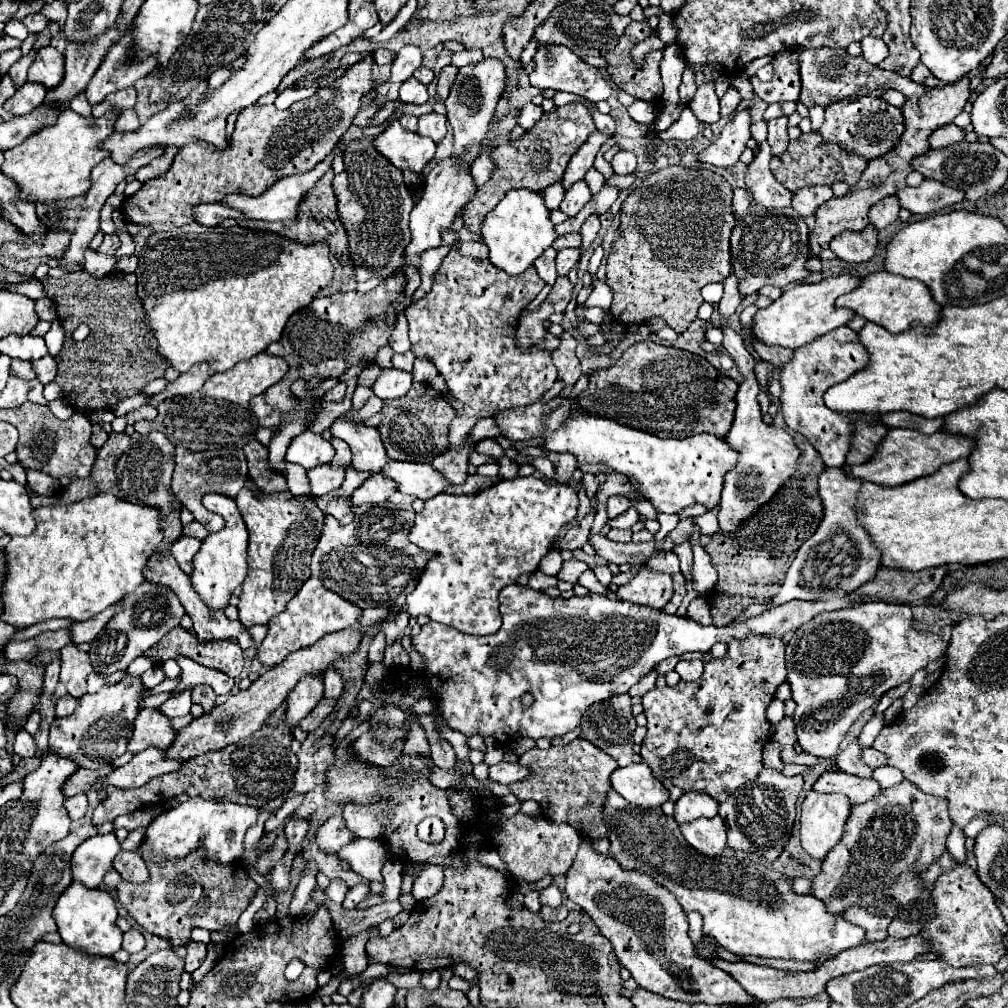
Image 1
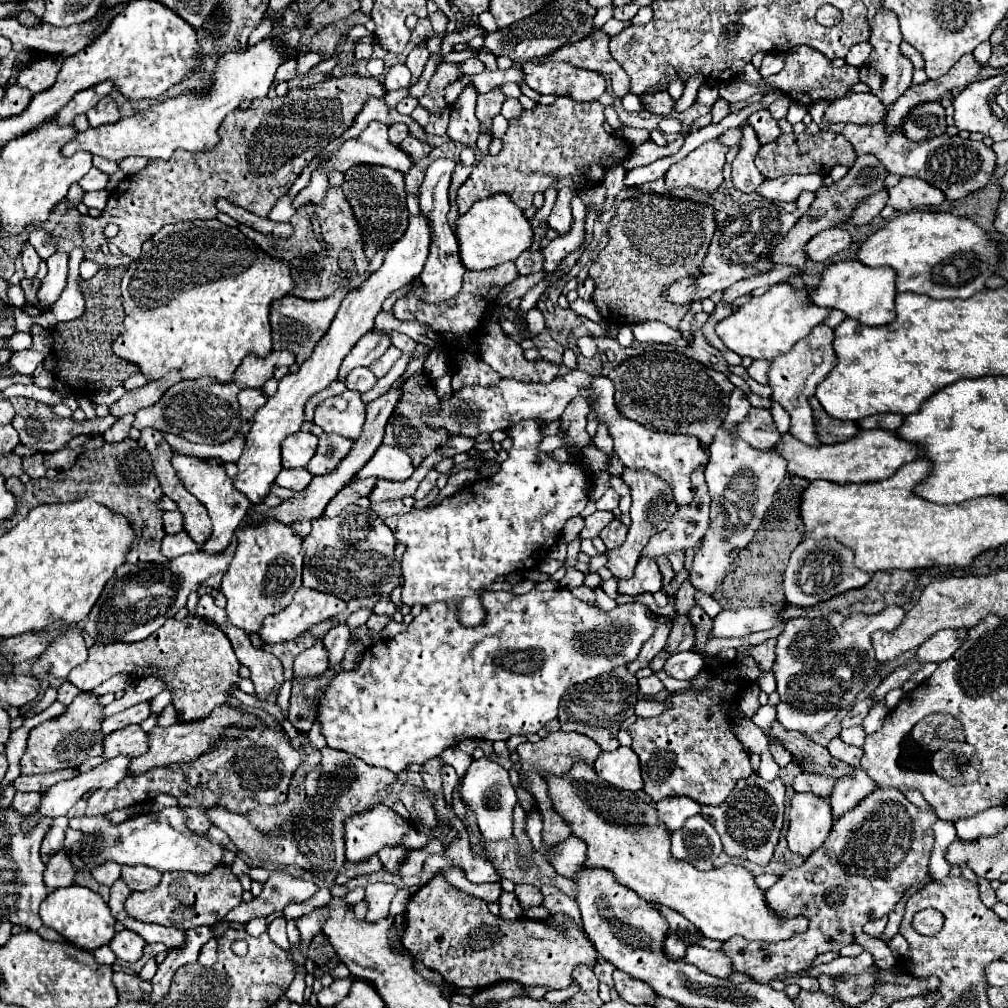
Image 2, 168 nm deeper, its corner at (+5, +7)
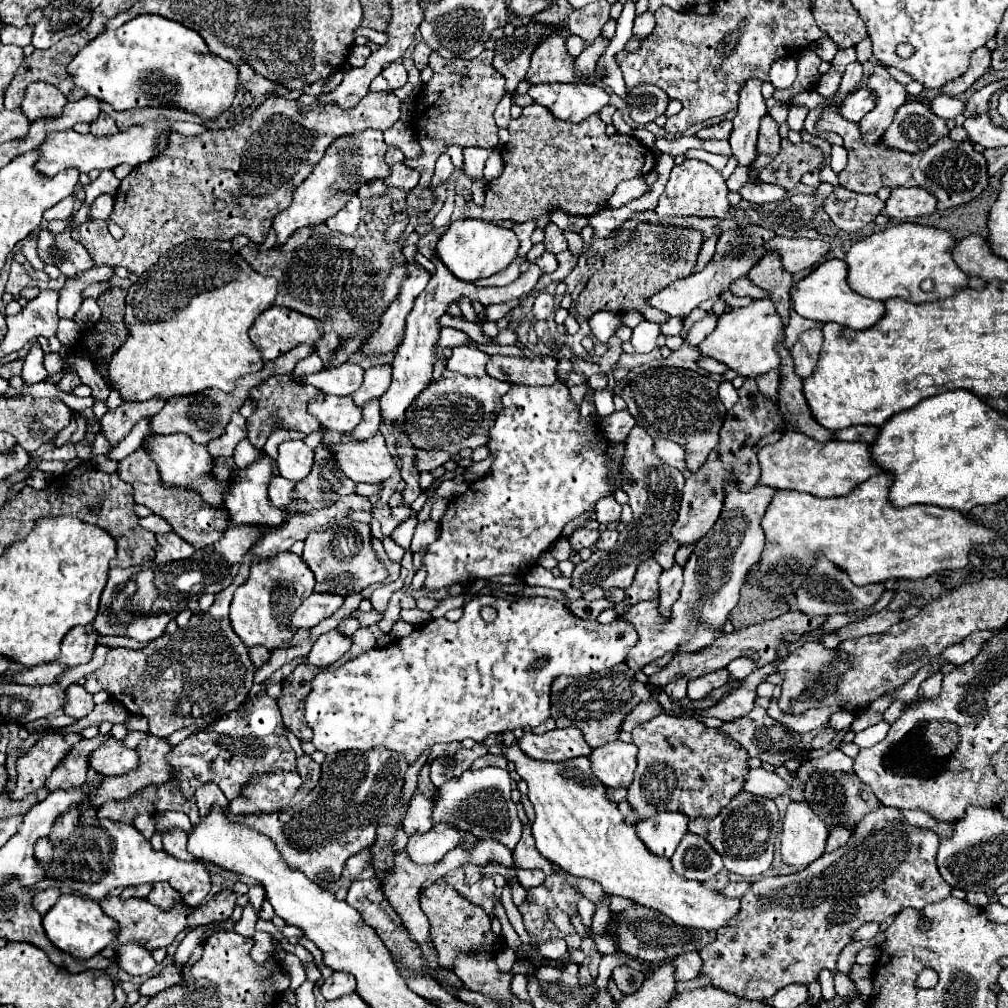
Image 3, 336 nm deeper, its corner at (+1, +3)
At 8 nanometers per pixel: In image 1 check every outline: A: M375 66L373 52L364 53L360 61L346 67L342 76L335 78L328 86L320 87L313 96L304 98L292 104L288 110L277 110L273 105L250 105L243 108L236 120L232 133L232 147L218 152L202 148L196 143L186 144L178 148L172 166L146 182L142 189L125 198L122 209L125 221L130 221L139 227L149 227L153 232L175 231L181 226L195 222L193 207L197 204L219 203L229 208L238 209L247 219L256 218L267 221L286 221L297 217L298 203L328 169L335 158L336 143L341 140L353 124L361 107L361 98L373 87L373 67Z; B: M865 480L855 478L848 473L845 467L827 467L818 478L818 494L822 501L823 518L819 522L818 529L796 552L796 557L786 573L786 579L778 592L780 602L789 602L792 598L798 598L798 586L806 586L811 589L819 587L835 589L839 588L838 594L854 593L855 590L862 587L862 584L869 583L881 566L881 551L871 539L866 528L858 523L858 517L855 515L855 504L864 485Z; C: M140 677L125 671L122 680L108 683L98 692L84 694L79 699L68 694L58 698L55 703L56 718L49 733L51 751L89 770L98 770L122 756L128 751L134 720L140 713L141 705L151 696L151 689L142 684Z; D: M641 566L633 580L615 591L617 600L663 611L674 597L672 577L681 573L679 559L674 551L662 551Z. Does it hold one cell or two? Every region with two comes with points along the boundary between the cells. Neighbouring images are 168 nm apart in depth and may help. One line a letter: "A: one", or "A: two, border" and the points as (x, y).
A: two, border (334, 151), (310, 169), (278, 179), (258, 195), (231, 191), (219, 202)
B: one
C: two, border (79, 699), (76, 707), (69, 715), (56, 717)
D: two, border (644, 565), (649, 569), (665, 572), (672, 576)

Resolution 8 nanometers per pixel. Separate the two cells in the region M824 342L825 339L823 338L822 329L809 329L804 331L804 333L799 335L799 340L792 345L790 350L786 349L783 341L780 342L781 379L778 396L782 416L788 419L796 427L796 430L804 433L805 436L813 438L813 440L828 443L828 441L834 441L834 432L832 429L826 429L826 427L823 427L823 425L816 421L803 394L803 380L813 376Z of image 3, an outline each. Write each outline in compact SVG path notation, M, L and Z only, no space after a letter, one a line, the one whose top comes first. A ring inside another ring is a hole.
M809 329L801 333L799 340L792 345L790 355L795 373L801 380L813 376L824 342L822 329Z
M783 341L780 342L779 350L781 379L778 396L782 416L788 419L796 427L796 430L813 438L813 440L821 443L834 441L832 429L823 427L813 416L813 412L803 394L803 380L795 373L790 350L786 349Z

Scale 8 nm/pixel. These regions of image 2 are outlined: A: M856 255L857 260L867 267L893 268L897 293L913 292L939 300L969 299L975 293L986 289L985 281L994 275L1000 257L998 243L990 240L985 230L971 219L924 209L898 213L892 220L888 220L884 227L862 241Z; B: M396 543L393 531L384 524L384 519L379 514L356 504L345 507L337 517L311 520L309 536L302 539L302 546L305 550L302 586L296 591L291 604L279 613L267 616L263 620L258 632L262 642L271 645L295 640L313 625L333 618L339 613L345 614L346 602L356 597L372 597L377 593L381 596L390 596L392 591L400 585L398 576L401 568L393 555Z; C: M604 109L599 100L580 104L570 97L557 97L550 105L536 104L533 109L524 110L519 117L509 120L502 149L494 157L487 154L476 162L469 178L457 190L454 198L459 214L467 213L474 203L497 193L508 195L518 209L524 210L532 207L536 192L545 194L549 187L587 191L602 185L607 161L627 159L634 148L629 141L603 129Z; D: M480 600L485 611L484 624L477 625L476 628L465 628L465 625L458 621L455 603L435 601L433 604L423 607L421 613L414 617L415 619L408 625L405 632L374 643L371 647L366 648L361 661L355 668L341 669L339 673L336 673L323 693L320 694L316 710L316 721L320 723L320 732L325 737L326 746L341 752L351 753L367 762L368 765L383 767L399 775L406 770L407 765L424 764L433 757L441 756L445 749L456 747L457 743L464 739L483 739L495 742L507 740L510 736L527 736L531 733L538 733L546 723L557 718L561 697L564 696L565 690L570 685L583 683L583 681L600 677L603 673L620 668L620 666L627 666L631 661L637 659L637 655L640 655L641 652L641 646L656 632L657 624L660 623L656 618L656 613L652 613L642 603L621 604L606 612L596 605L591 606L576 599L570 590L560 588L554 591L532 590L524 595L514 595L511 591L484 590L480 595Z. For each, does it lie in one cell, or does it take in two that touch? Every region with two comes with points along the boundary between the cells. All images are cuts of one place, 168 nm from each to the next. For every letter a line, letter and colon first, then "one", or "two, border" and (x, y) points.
A: one
B: two, border (302, 586), (334, 594), (345, 602)
C: one
D: one

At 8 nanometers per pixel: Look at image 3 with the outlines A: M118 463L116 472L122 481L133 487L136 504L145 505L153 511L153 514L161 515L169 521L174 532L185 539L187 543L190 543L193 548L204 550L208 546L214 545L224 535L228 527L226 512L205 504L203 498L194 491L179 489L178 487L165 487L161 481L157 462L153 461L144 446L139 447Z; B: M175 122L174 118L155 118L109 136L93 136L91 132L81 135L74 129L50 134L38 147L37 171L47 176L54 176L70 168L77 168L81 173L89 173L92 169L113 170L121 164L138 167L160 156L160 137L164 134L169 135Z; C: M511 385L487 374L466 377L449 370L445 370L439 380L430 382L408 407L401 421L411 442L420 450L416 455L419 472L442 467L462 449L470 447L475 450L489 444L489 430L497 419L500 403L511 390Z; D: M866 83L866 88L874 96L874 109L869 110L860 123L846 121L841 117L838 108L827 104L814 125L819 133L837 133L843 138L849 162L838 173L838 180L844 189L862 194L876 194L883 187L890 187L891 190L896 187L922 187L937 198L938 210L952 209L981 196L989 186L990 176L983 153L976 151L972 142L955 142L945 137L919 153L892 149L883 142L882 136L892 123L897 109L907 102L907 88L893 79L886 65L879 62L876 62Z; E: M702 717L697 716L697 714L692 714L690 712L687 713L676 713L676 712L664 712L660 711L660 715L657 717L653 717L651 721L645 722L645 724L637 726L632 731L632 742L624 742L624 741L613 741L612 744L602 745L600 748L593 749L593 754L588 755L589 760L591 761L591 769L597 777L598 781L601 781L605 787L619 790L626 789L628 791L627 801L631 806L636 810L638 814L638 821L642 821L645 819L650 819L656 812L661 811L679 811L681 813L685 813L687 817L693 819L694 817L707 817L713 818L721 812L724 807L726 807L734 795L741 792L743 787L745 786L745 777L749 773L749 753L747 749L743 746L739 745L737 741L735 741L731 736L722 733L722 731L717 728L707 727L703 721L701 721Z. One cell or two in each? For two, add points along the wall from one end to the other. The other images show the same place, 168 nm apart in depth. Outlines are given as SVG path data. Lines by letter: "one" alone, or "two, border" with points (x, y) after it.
A: one
B: one
C: two, border (420, 450), (422, 448), (444, 449), (452, 454)
D: two, border (858, 123), (862, 136), (867, 142), (881, 138)
E: two, border (632, 741), (637, 748), (636, 766), (632, 781), (626, 790)

